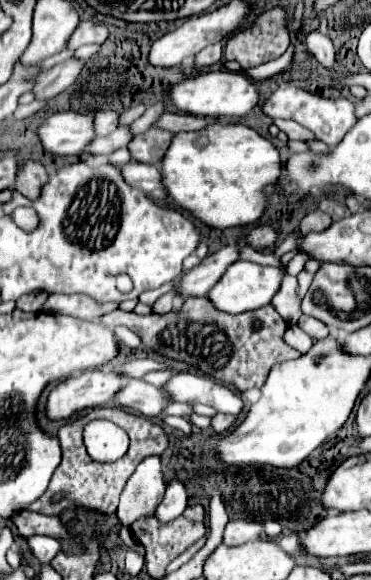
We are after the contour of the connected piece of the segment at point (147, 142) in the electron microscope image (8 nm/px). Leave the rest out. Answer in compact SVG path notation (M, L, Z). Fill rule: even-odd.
M159 127L149 129L147 133L141 133L131 141L129 151L139 163L161 165L161 159L169 149L171 139L173 139L173 133L167 129L159 129Z

